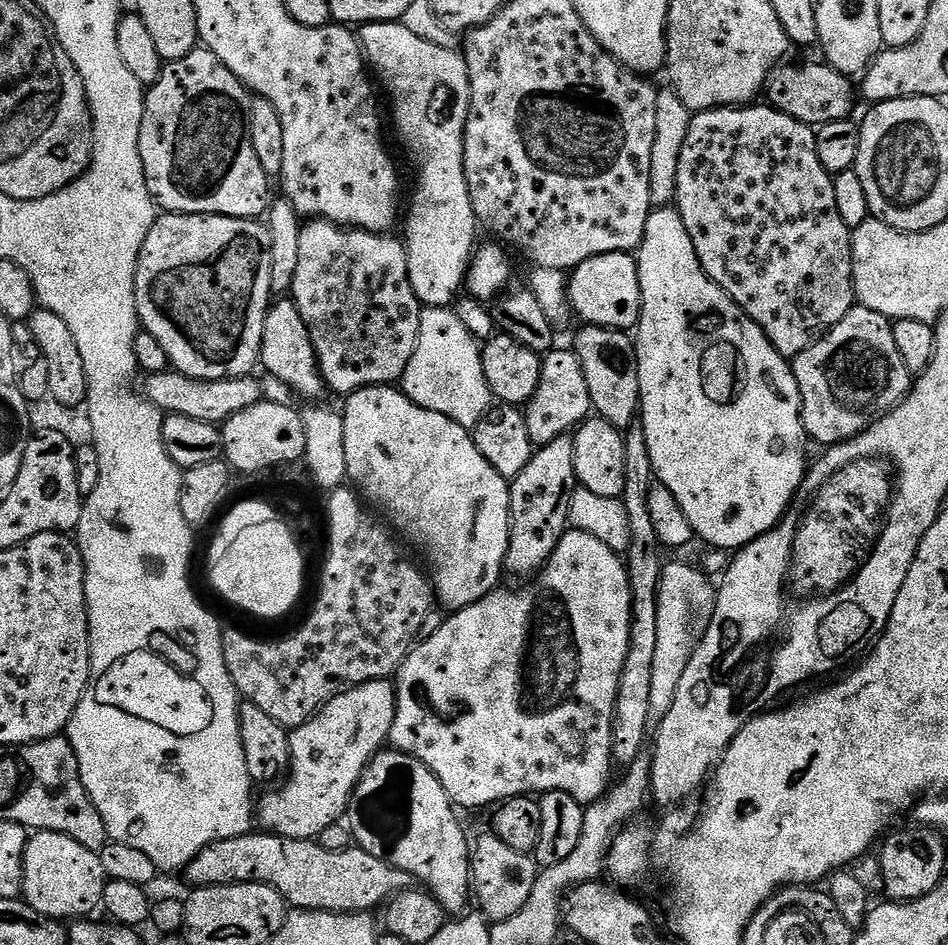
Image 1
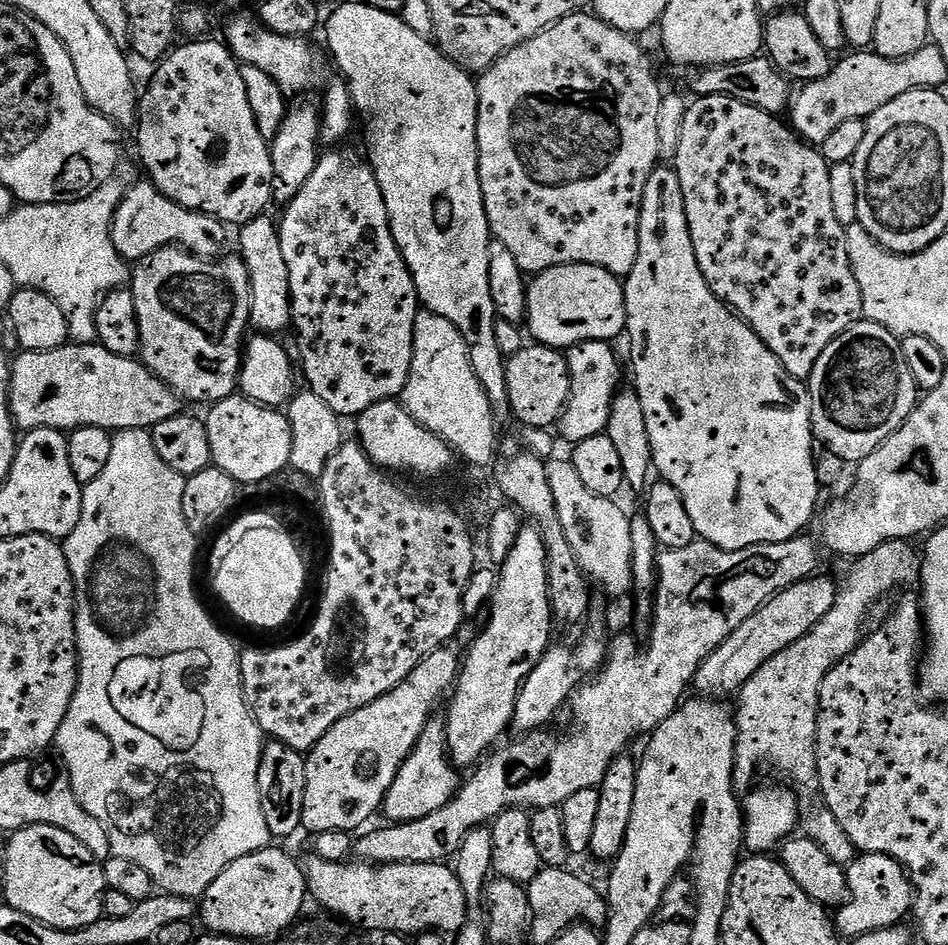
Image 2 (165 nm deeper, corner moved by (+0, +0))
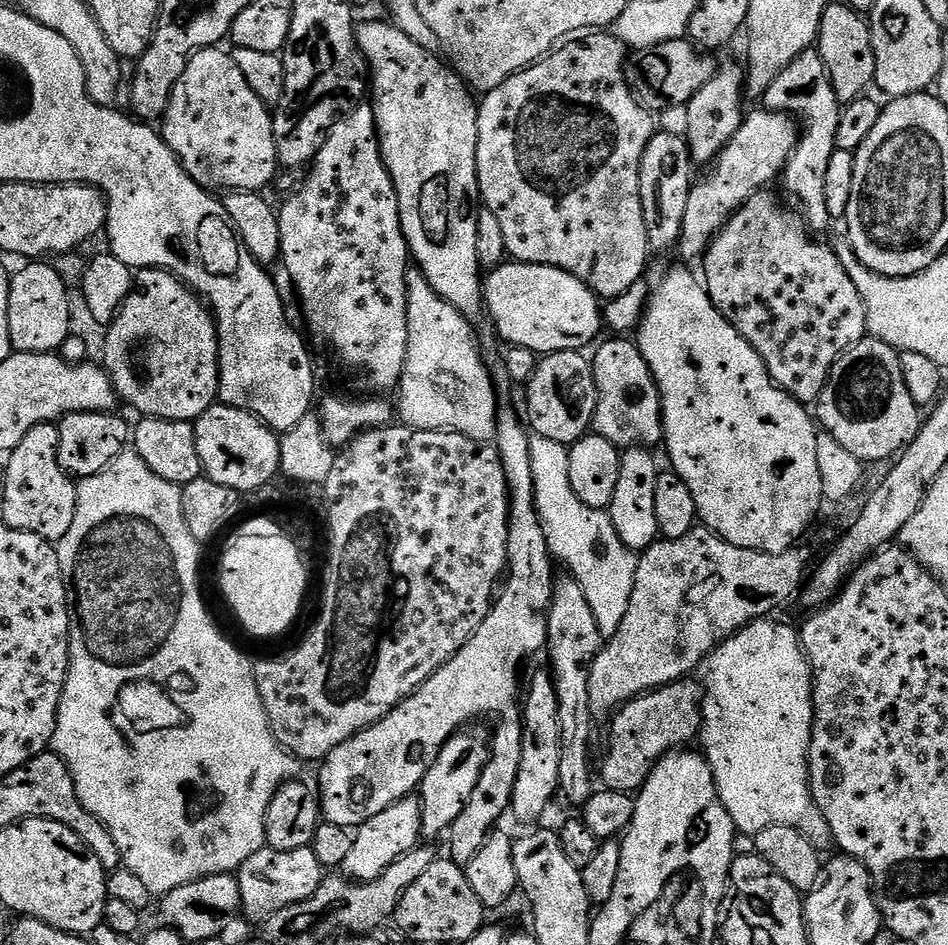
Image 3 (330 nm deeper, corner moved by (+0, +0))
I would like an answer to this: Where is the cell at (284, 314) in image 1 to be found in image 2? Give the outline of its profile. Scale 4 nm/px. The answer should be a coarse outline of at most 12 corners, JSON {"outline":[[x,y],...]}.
{"outline":[[271,215],[239,225],[251,327],[292,328],[290,270]]}

